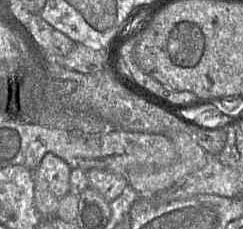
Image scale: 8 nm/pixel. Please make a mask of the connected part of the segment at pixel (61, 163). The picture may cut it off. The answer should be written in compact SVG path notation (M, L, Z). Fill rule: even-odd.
M46 153L33 172L34 188L35 183L38 183L40 187L48 188L60 199L69 193L71 170L63 159L52 153Z

